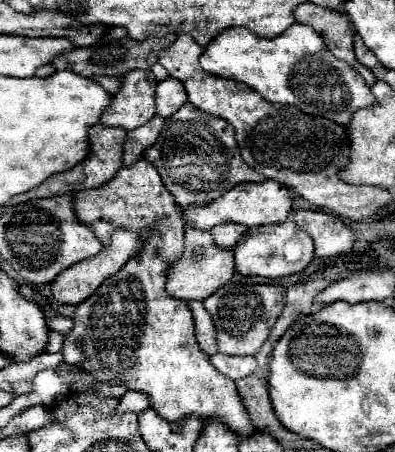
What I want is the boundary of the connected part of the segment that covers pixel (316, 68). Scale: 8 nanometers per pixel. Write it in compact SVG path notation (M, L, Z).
M297 22L273 40L259 38L247 28L227 28L205 48L201 68L213 76L251 86L267 102L293 104L305 114L321 116L337 124L347 124L355 110L375 104L363 76L347 66L347 62L335 58L311 26Z

